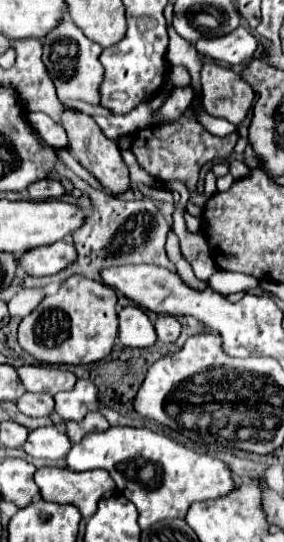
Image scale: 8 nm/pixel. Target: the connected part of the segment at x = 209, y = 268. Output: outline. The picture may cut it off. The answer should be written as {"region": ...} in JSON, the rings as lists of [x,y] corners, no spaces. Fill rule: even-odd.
{"region":[[[170,181],[166,183],[168,189],[172,191],[178,191],[180,193],[180,200],[172,215],[173,224],[172,230],[180,239],[180,251],[182,251],[182,257],[192,265],[194,269],[194,275],[202,281],[208,281],[208,277],[218,269],[216,261],[214,261],[214,255],[204,239],[202,233],[190,233],[186,229],[186,222],[184,219],[184,209],[186,203],[188,203],[188,189],[182,181]]]}

